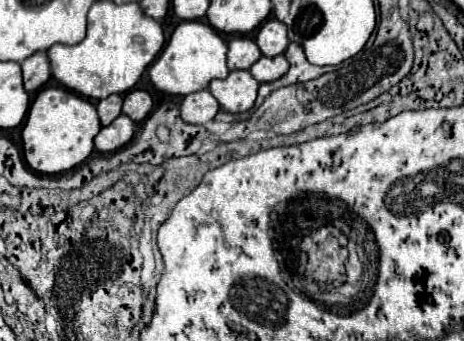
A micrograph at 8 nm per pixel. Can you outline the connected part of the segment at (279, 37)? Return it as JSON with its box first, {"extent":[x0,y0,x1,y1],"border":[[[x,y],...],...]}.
{"extent":[257,19,287,57],"border":[[[267,19],[257,31],[257,45],[265,57],[277,57],[285,53],[287,41],[287,27],[277,19]]]}

